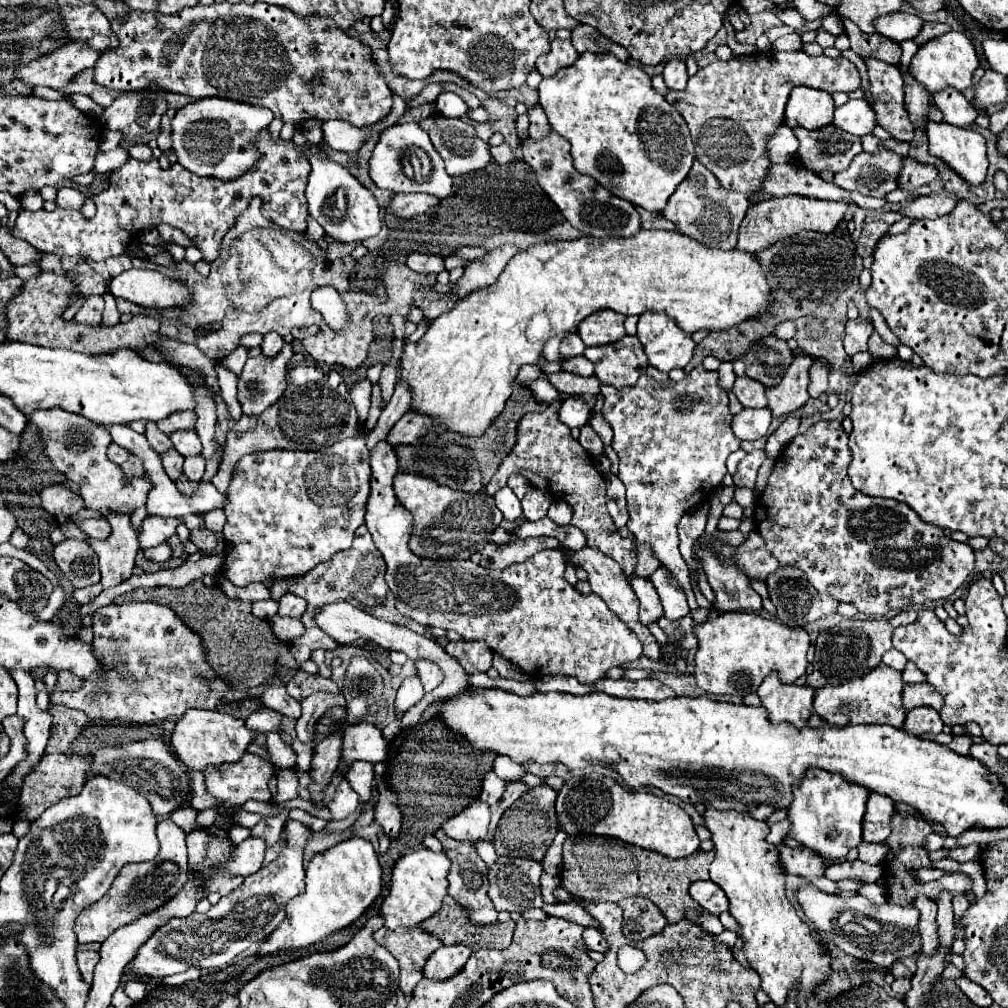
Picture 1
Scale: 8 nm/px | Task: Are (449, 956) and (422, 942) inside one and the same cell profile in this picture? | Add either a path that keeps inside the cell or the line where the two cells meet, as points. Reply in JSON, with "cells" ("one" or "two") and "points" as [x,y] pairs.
{"cells":"two","points":[[423,976],[423,968],[428,957],[444,945]]}

